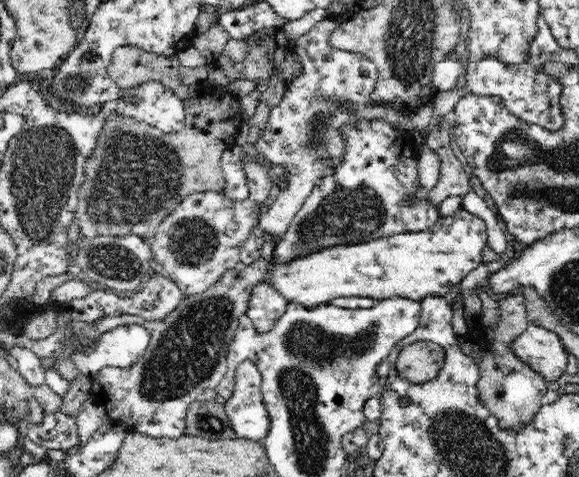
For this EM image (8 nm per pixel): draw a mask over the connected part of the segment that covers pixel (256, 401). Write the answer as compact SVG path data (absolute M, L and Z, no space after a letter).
M246 360L235 372L235 388L224 408L239 438L263 442L269 431L269 414L260 391L259 371Z

